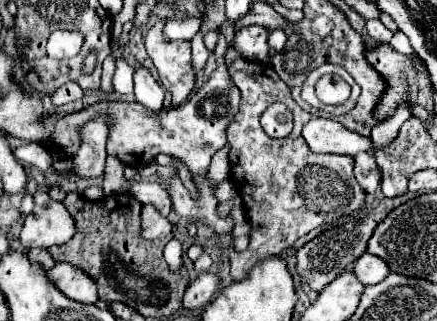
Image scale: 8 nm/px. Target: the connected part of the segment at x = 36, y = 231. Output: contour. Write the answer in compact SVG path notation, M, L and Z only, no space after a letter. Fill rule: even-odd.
M36 191L34 201L36 205L32 213L26 215L22 225L22 247L48 249L52 245L64 245L66 241L70 241L74 237L76 225L66 207L50 199L44 191Z

